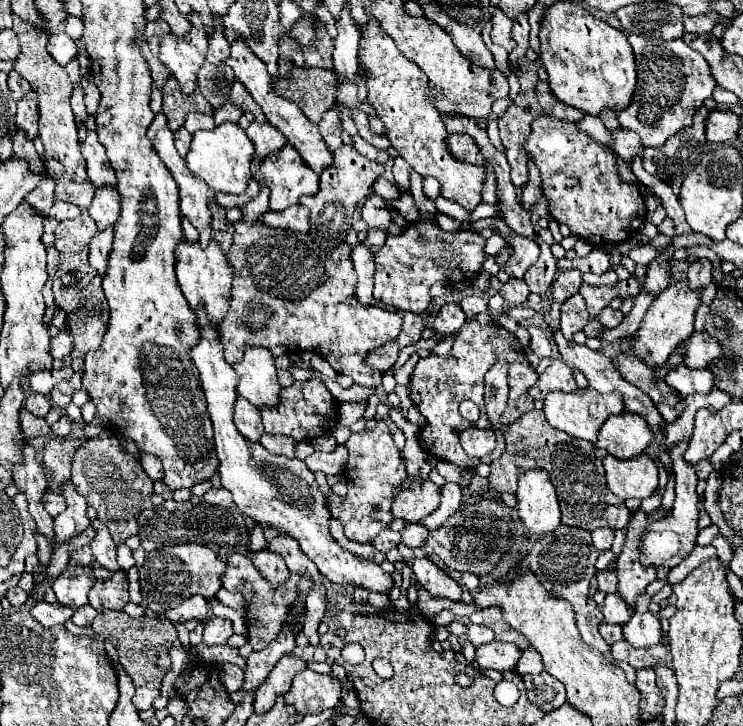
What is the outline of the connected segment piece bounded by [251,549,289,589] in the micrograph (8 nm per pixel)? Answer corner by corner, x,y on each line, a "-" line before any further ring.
263,549
259,553
253,553
251,561
261,571
261,575
273,585
273,589
277,589
289,577
289,569
287,569
283,557
277,555
277,553
271,553
271,551

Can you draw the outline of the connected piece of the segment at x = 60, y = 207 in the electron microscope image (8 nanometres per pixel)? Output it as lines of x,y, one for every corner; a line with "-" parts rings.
55,201
55,205
49,211
49,217
55,217
57,221
73,219
81,214
81,209
77,205
65,203
65,201

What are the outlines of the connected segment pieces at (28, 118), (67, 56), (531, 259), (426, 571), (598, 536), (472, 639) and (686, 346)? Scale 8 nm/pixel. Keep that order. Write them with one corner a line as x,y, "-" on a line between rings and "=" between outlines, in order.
31,91
27,93
19,103
17,103
17,115
15,115
15,125
17,129
21,129
25,133
25,137
29,137
29,141
33,141
37,137
37,93
=
59,31
59,33
53,33
53,35
49,37
47,51
49,51
49,55
51,55
61,67
65,67
71,59
75,59
75,55
77,55
77,45
75,45
75,41
73,41
67,33
=
517,235
511,259
505,263
505,271
515,277
523,277
523,273
537,261
537,257
539,257
539,245
527,237
=
427,557
413,559
411,567
415,579
423,585
423,589
429,591
431,597
447,597
451,601
461,601
461,587
=
597,529
597,531
593,531
591,533
591,537
593,537
593,545
595,545
595,549
599,549
599,551
607,551
607,549
611,549
611,543
613,543
613,531
611,529
=
467,623
467,639
469,643
473,643
475,647
493,641
493,631
485,625
475,625
475,623
=
693,331
677,351
685,351
685,365
691,369
707,369
705,365
721,357
719,343
705,331

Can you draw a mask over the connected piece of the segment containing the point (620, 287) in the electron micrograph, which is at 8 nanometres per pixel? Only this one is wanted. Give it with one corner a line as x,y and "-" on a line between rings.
621,281
615,283
615,285
587,285
587,283
583,283
581,289
579,289
579,293
583,295
583,299
587,303
587,309
589,309
589,315
593,319
615,297
627,297
629,289

